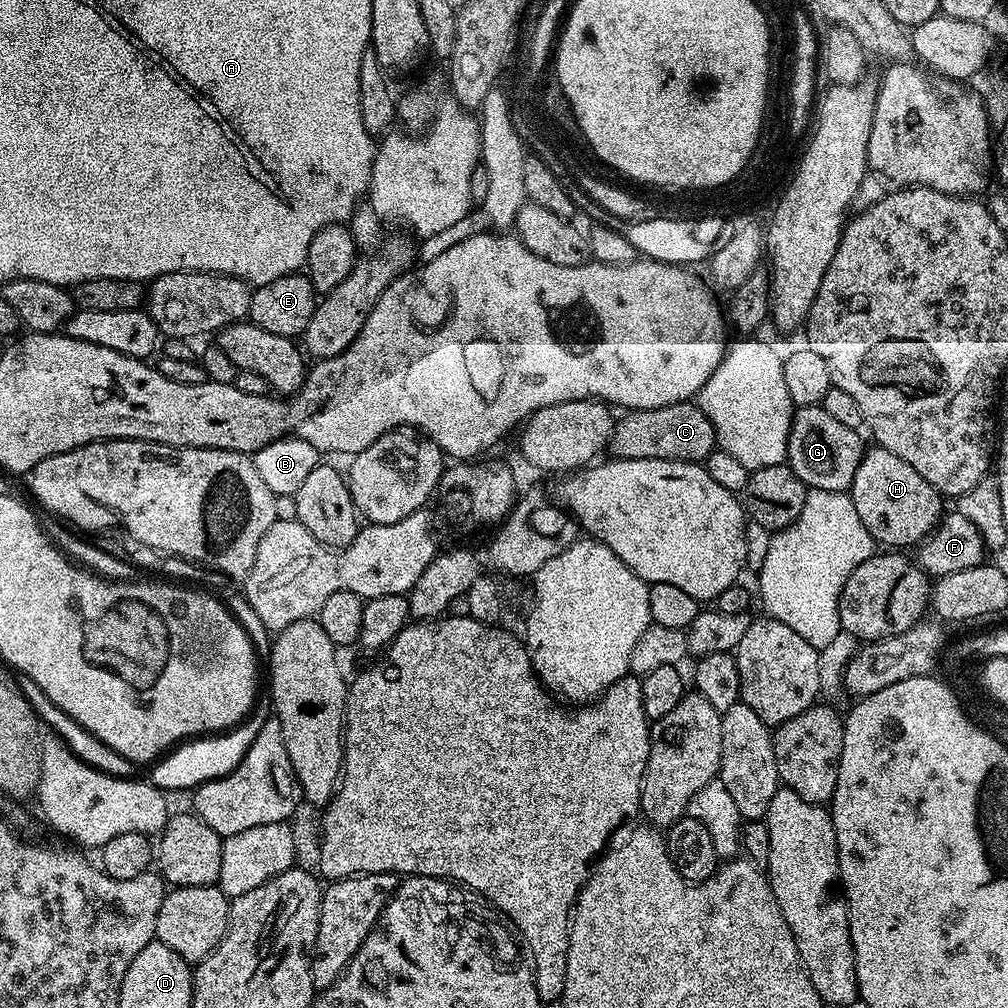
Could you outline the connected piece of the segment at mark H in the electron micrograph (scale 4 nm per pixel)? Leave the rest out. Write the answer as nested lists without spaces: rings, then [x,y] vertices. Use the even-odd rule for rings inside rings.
[[[879,446],[865,451],[854,474],[850,495],[854,510],[858,510],[858,518],[862,518],[862,526],[870,530],[877,545],[892,550],[907,549],[907,544],[919,545],[942,519],[940,492],[934,490],[934,486],[930,486],[930,482],[926,482],[914,466],[902,462],[898,454],[890,454],[890,450]]]

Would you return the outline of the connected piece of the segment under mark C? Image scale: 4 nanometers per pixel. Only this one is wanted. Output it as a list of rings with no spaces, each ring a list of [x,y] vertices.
[[[696,402],[661,408],[638,408],[623,413],[612,431],[610,452],[617,460],[690,460],[703,462],[717,447],[715,426]]]

